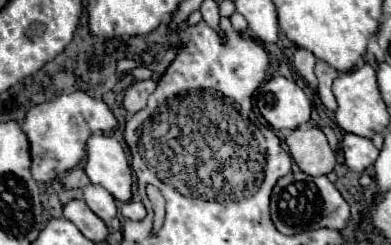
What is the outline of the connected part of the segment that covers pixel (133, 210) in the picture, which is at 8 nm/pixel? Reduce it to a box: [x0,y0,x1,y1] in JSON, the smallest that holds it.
[121,200,145,220]

